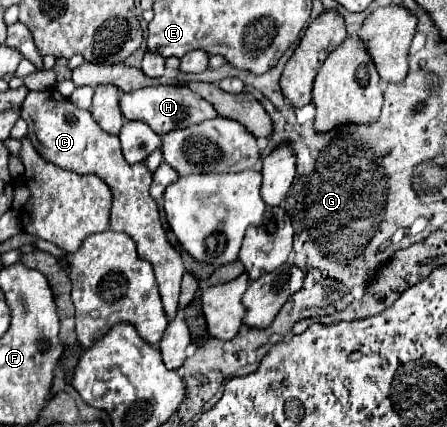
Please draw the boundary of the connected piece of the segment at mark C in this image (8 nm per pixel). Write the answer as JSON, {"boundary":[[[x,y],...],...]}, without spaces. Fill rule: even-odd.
{"boundary":[[[56,88],[30,92],[22,102],[22,120],[28,124],[30,142],[44,160],[78,174],[94,174],[110,186],[112,190],[110,228],[128,234],[136,242],[138,256],[154,266],[156,282],[164,304],[164,314],[168,320],[174,318],[178,312],[178,294],[184,266],[180,254],[166,240],[156,200],[148,192],[152,184],[152,174],[146,168],[146,164],[144,162],[128,164],[120,152],[118,136],[104,132],[94,122],[88,110],[78,110],[68,98],[62,98],[62,94]]]}

